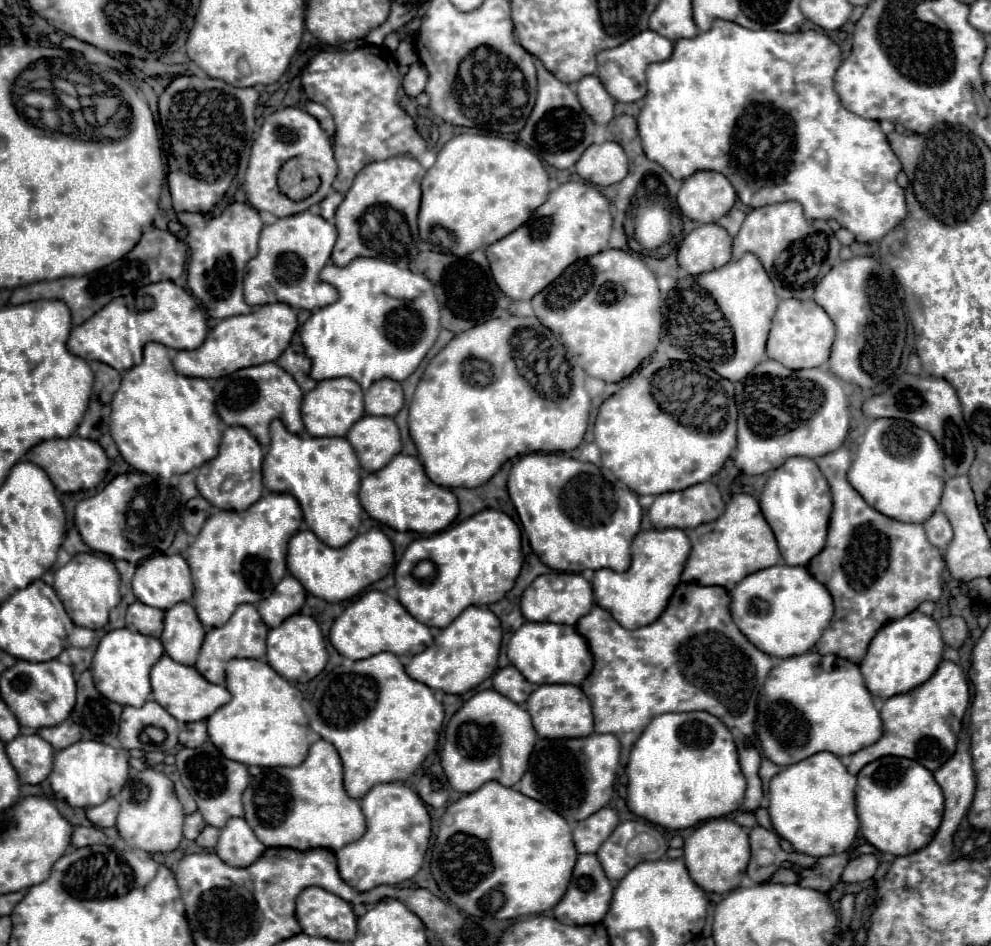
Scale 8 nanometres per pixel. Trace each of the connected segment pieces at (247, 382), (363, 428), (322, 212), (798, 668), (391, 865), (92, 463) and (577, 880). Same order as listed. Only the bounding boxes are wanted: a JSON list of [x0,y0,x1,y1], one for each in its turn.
[[213,362,305,446],[345,414,401,472],[319,192,343,222],[757,652,883,766],[335,782,431,892],[25,436,109,492],[553,854,613,926]]

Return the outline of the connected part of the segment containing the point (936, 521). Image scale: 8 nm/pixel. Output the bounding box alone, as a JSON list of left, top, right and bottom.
[923,512,953,552]

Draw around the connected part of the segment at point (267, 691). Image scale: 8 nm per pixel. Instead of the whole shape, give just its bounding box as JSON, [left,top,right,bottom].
[207,658,309,766]

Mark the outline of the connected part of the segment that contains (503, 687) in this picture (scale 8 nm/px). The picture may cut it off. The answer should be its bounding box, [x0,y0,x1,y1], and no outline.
[493,666,535,704]

